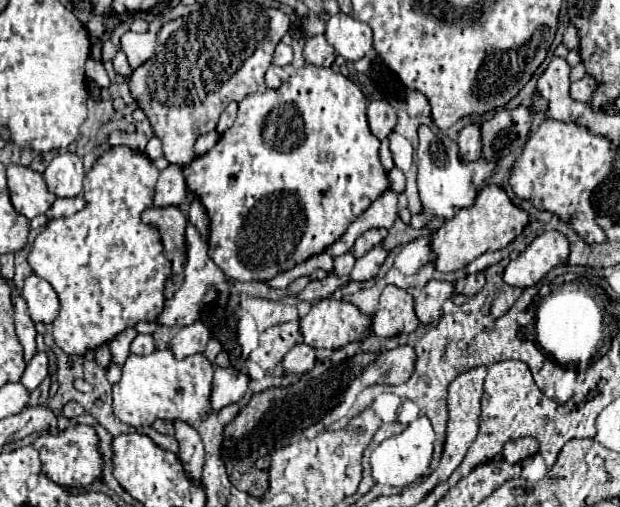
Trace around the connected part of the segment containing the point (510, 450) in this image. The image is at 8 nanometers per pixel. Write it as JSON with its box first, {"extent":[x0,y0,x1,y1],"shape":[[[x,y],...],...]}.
{"extent":[503,437,539,465],"shape":[[[523,437],[523,439],[515,439],[515,441],[509,441],[505,443],[503,447],[503,459],[511,465],[515,463],[521,463],[523,459],[535,455],[539,451],[539,445],[533,437]]]}

